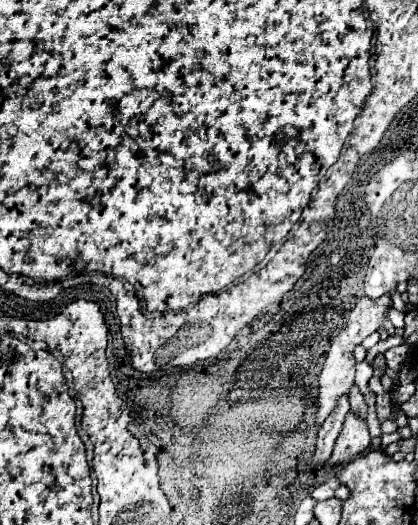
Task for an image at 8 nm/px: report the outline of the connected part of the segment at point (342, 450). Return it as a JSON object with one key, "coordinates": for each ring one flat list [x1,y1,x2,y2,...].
{"coordinates":[[348,412,344,428,334,444,334,450,332,450,328,464,338,466,344,462,350,462,358,454,362,454,368,446,370,446,370,434,368,434,366,422,358,420,358,416,354,412]]}

